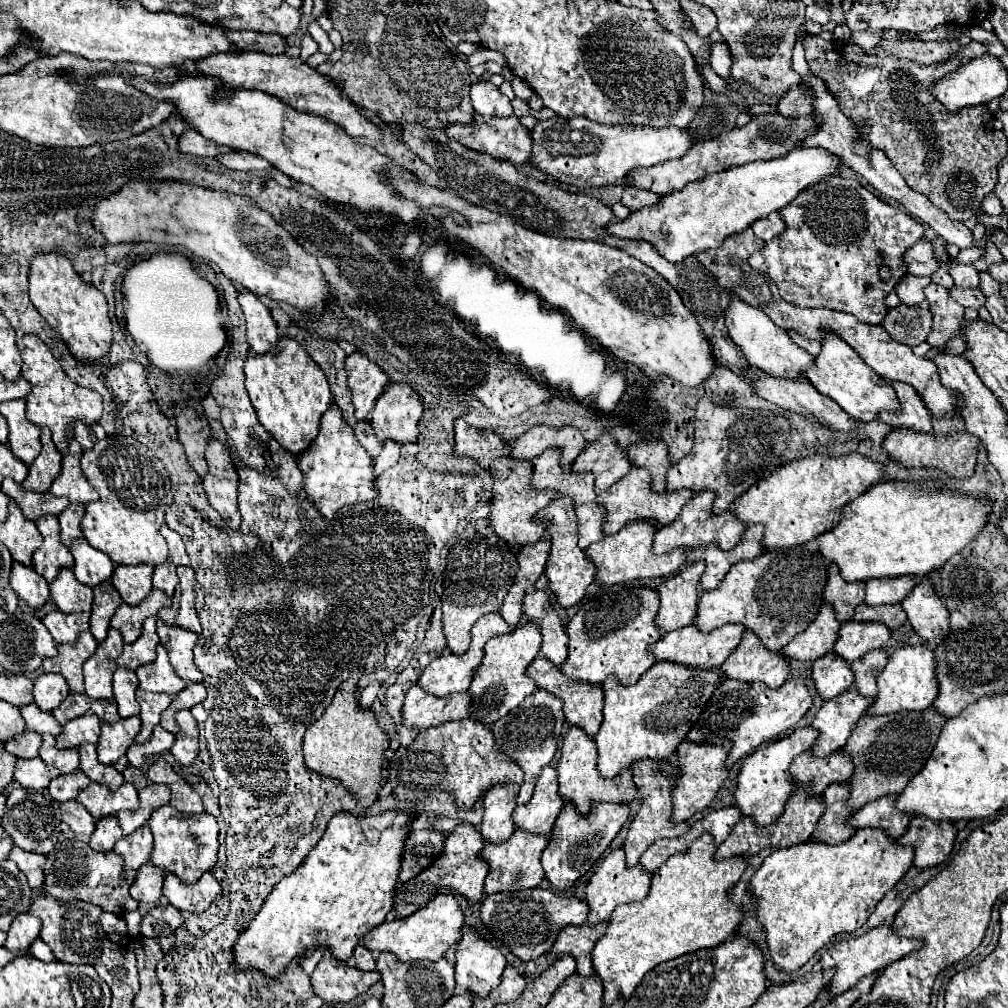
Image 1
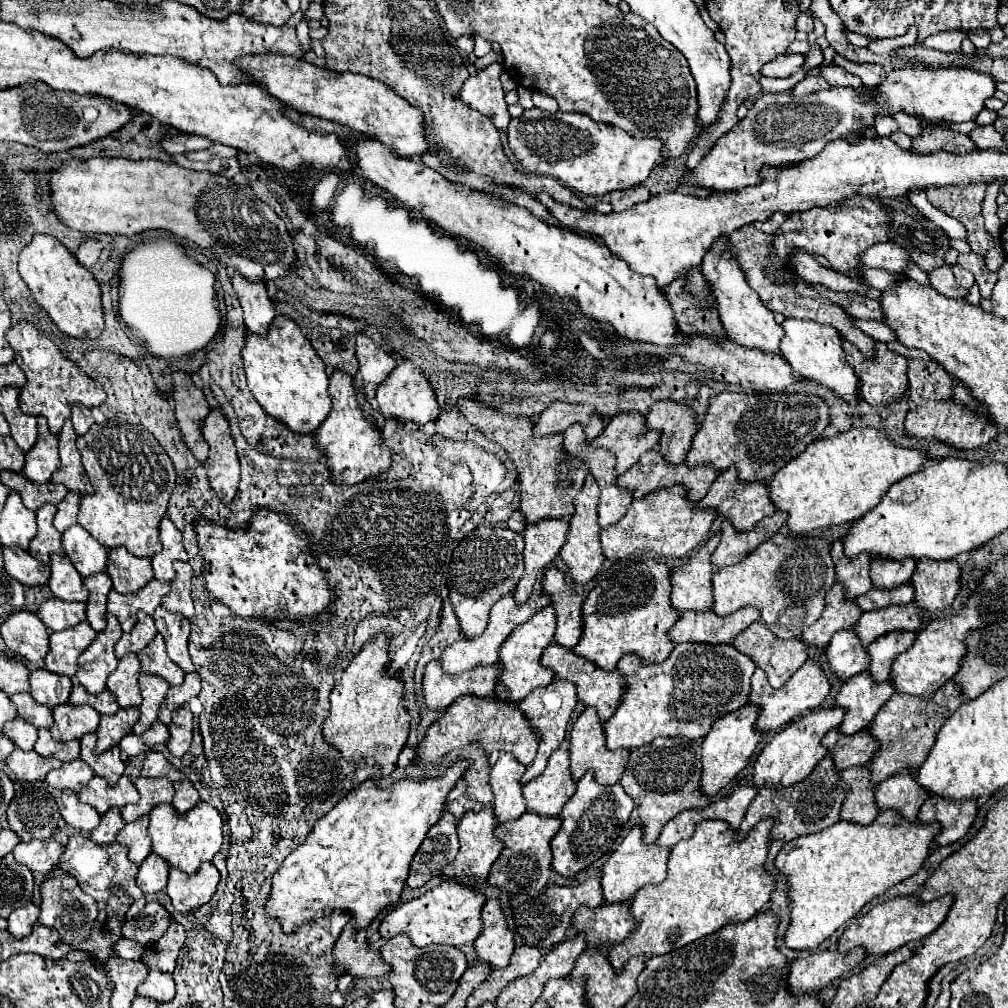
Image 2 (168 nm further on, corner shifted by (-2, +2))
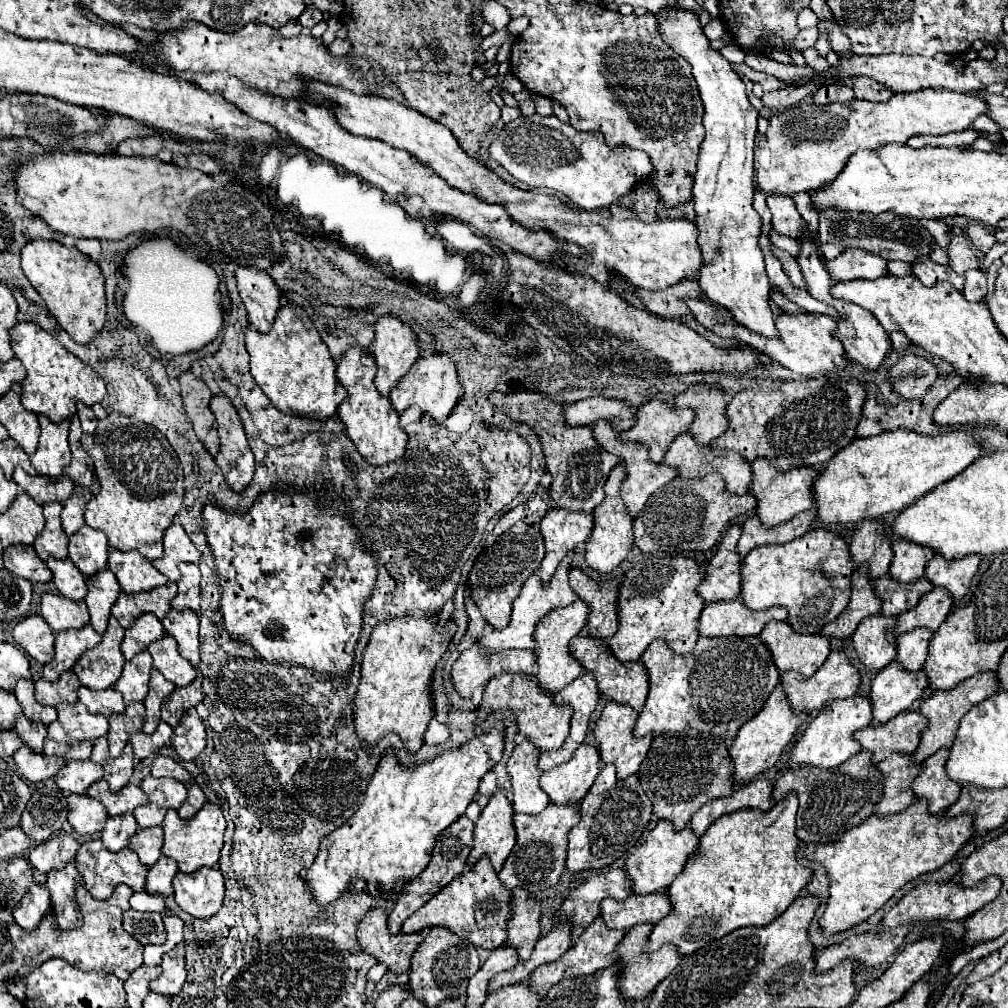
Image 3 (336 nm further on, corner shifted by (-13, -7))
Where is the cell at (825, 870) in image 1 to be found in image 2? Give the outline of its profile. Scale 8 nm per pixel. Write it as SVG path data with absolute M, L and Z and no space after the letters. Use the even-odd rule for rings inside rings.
M881 811L877 819L869 825L851 825L847 821L837 821L835 825L813 833L811 837L799 837L781 847L775 857L775 869L787 877L787 897L789 897L789 927L785 931L785 947L789 949L815 949L825 939L829 939L841 925L857 917L857 913L875 897L887 893L899 881L911 877L929 855L929 845L939 833L939 823L923 825L909 823L895 811Z

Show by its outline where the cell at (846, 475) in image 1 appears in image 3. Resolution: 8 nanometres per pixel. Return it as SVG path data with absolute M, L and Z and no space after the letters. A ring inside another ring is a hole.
M958 428L936 436L918 434L912 430L894 430L870 438L856 438L846 446L846 450L838 452L838 456L834 456L834 460L830 460L830 464L826 464L820 470L820 476L816 478L814 498L818 506L818 518L822 522L862 522L866 518L880 518L894 510L902 510L910 506L914 500L934 490L936 486L958 476L982 454L984 454L982 442L978 442L968 428Z

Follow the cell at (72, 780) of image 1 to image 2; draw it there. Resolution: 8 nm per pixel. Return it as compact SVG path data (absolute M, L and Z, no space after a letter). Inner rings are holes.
M77 759L75 763L63 763L59 769L49 771L49 775L45 777L45 783L53 789L61 789L61 791L71 789L79 793L91 781L93 775L95 775L93 769L85 761Z

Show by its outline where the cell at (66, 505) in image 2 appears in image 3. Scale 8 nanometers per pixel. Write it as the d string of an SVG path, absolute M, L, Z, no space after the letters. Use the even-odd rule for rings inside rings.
M76 484L72 496L62 504L64 506L64 510L62 510L62 526L64 526L64 532L68 536L72 536L76 530L80 530L86 524L84 522L84 506L88 504L90 498L92 498L92 494L88 492L88 488Z

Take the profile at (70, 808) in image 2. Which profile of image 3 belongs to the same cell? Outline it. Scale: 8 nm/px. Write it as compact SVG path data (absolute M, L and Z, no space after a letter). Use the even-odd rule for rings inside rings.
M88 794L68 796L68 822L78 834L90 836L94 832L100 832L106 824L106 818L108 812L102 802L90 798Z

